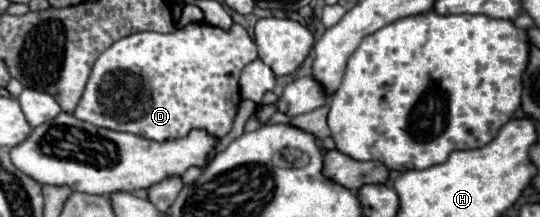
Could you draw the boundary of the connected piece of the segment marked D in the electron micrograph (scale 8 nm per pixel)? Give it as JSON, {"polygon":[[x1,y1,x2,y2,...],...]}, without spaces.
{"polygon":[[190,22,182,28,178,28,176,32,172,34,160,34,160,32,138,32,138,34,130,34,126,38,120,38,118,42,114,42,108,50,104,50,94,68,92,68,92,74,90,74,90,80,84,88,84,94,76,106,76,112,74,116,78,120,84,120,84,122,90,122,94,124,96,128,108,128,108,130,116,130,116,132,130,132,130,134,138,134,142,138,148,138,148,140,154,140,154,142,162,142,162,140,172,140,172,138,182,138,182,136,188,136,190,130,194,128,202,128,206,130,210,136,214,138,222,138,230,132,230,116,232,116,232,122,234,122,234,116,238,112,238,104,240,104,240,92,238,92,238,78,240,78,240,72,246,64,250,64,252,60,258,58,258,52,256,52,256,44,254,40,248,36,248,32,240,26,240,24,232,24,230,30,222,30,218,26,210,26,206,22]]}

